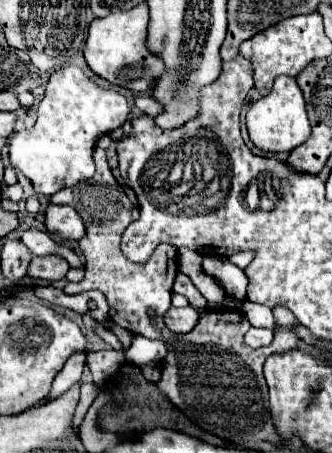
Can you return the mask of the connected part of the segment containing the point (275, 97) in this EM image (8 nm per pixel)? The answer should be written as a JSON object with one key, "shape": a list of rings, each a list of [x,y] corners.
{"shape":[[[279,75],[273,83],[271,93],[261,97],[257,103],[251,105],[251,109],[247,111],[247,129],[249,129],[251,141],[259,149],[271,151],[271,153],[291,151],[309,139],[311,127],[309,127],[307,111],[305,111],[303,93],[301,93],[301,89],[293,77]]]}

